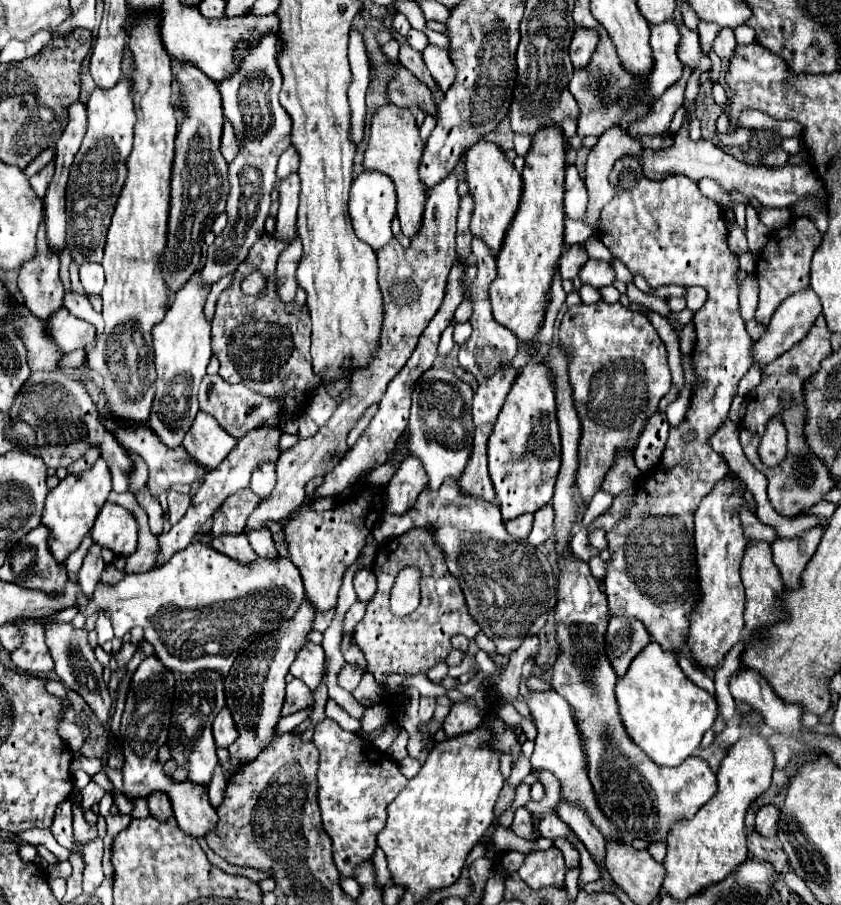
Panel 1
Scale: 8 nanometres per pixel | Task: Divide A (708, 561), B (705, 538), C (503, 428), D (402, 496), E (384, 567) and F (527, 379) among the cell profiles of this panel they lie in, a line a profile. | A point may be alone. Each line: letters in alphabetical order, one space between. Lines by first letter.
A B
C F
D
E

